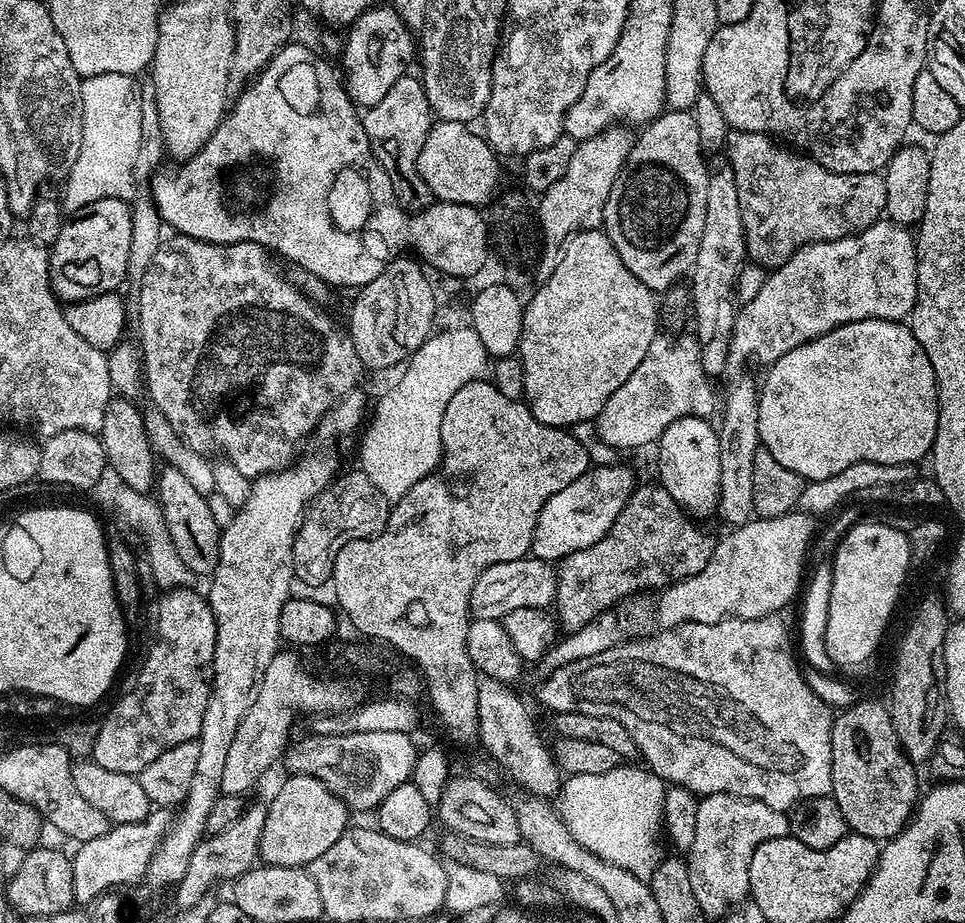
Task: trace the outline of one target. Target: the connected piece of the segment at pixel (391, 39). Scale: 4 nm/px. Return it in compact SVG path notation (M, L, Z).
M377 6L369 10L369 12L363 12L363 14L355 20L352 25L347 29L348 37L345 40L342 40L342 48L344 44L344 72L342 68L342 83L345 88L348 90L348 96L351 98L353 105L357 109L367 110L373 108L374 106L378 106L378 102L382 102L382 98L386 98L386 94L390 94L390 86L394 86L394 82L398 82L398 78L402 75L405 75L406 69L404 68L408 64L408 59L413 59L414 56L414 36L413 33L408 31L408 27L404 25L402 22L402 18L398 13L396 13L396 9L391 6Z

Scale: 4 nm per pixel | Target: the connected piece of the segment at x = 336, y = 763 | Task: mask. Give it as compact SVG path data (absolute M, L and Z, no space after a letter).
M370 730L369 732L335 732L329 736L311 734L305 740L289 743L283 757L282 764L289 769L289 773L297 776L313 776L318 782L328 787L336 797L344 802L353 813L368 812L379 808L380 803L398 786L409 783L412 771L418 759L418 747L412 741L413 737L406 732L390 734L390 730Z

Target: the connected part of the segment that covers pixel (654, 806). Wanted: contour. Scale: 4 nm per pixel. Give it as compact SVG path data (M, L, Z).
M618 766L606 774L578 774L568 776L563 781L562 791L559 793L558 812L564 819L577 842L586 850L604 859L606 863L623 870L633 872L641 878L652 875L653 868L658 863L656 856L656 835L661 835L663 821L665 781L661 780L655 772L647 767L632 768L636 766Z

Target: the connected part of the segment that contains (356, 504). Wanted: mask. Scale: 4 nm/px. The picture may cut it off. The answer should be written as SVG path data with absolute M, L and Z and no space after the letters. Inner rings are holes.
M362 470L337 475L311 501L304 520L296 531L292 547L292 571L302 582L326 582L332 578L332 557L338 545L353 536L367 538L376 535L388 522L389 505Z

